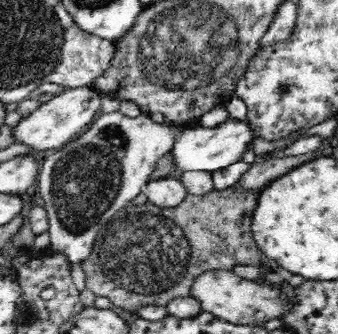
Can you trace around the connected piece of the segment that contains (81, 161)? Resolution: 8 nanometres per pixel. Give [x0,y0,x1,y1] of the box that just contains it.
[38,111,201,262]

